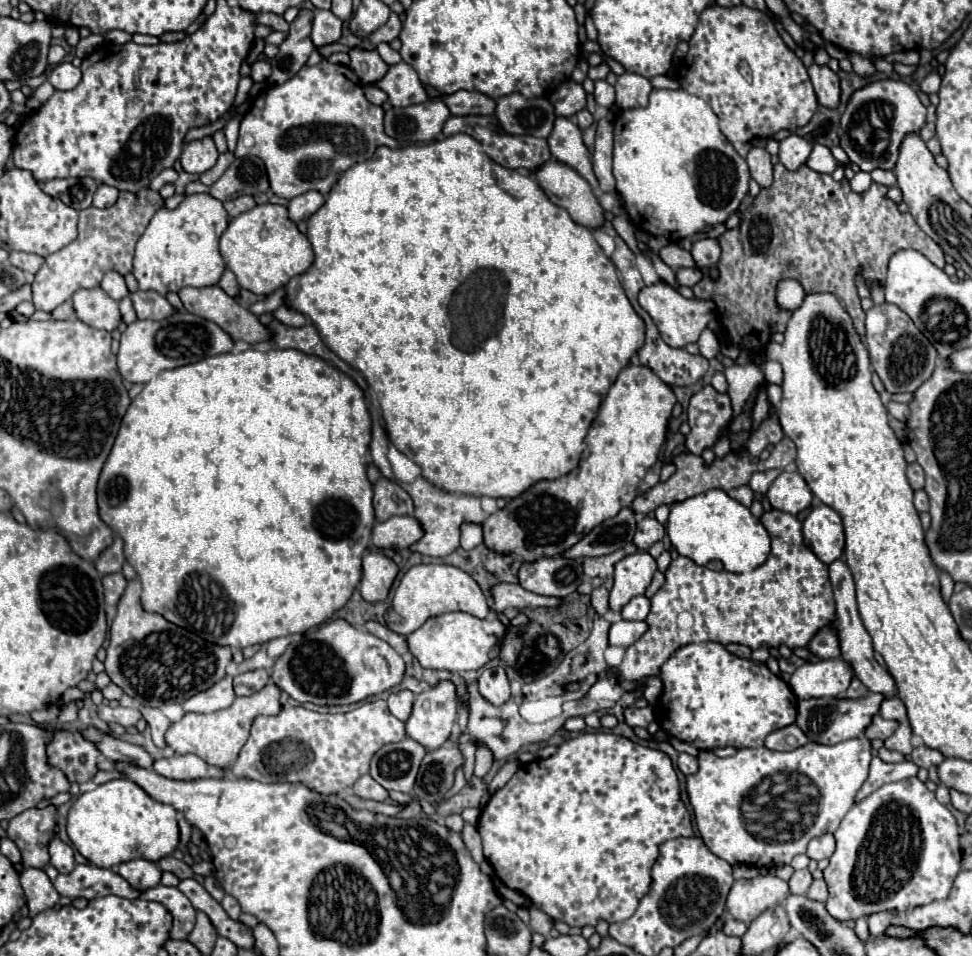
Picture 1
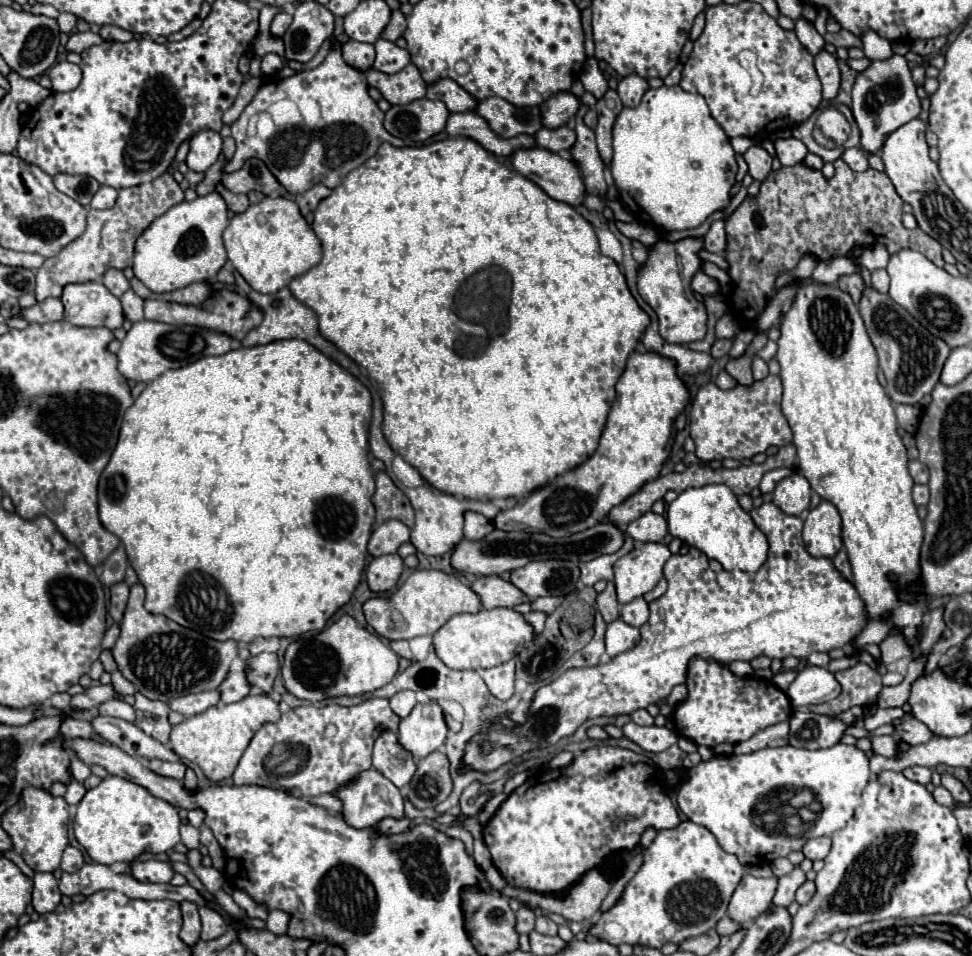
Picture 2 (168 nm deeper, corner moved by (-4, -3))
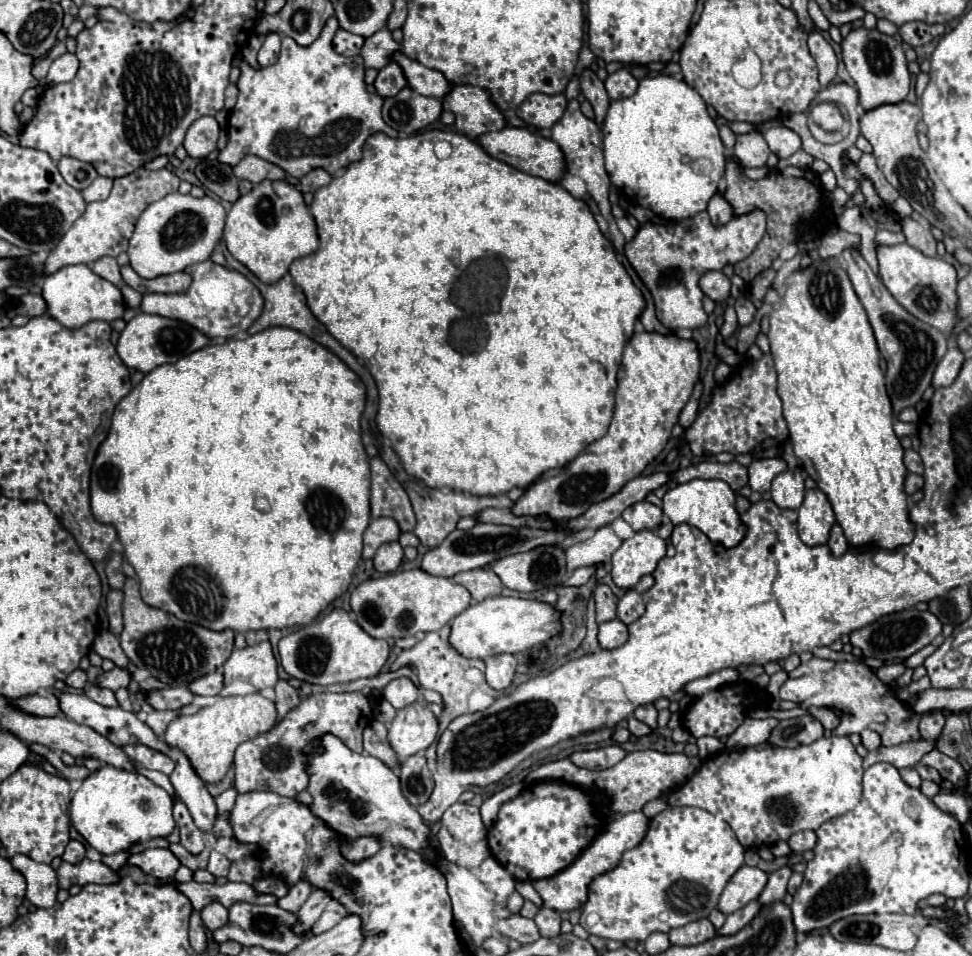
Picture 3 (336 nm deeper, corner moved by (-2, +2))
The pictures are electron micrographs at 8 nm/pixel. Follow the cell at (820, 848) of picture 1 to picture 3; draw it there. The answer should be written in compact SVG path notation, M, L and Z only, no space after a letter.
M799 831L799 833L791 835L791 839L787 843L793 853L803 853L803 851L809 851L815 847L817 835L815 835L815 831Z

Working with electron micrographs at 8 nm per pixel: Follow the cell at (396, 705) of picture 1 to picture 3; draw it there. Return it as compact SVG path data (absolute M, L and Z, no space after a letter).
M399 677L393 679L385 689L383 689L383 697L395 707L395 709L403 709L407 705L413 705L417 701L419 689L417 685L409 679L409 677Z

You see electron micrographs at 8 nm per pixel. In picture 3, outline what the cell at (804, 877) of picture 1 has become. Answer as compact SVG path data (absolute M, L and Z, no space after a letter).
M781 867L781 869L773 871L769 875L769 881L767 881L765 889L759 895L759 901L763 905L781 901L785 897L785 893L787 893L787 881L789 881L789 877L791 877L791 867Z

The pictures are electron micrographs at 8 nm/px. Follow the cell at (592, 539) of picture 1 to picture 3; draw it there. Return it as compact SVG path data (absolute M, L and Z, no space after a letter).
M477 523L469 531L455 529L439 547L429 549L423 555L421 569L427 571L429 575L453 577L455 573L469 571L469 569L477 569L477 567L485 567L485 565L491 565L493 561L497 561L501 557L515 555L515 553L523 553L523 551L531 551L531 549L535 549L539 545L557 545L567 535L571 535L571 533L565 531L565 529L543 531L543 529L531 529L531 527L509 527L509 525Z

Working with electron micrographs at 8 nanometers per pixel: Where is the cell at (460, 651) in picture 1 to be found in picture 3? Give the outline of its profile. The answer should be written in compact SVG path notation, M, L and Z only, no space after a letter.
M487 597L473 607L467 607L461 615L451 621L451 645L463 657L487 659L497 653L519 653L537 643L543 643L559 633L559 611L555 605L535 601L535 599L519 599L519 597Z

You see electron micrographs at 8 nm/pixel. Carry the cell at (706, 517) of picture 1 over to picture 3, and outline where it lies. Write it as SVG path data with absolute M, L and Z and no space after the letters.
M693 479L689 483L675 485L663 497L663 513L673 525L687 523L701 529L711 543L723 543L725 547L735 547L745 537L745 525L735 511L735 493L721 479Z

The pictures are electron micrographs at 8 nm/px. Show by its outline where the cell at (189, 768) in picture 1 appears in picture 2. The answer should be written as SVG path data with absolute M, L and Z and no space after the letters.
M151 760L149 768L161 776L167 778L177 778L183 780L185 778L185 764L183 762L161 762L161 760Z

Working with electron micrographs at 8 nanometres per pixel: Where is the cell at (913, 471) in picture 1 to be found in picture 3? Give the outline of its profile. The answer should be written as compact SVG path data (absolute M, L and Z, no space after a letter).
M907 449L905 455L903 455L903 461L905 461L905 467L909 473L917 473L917 475L923 475L923 461L919 457L917 451L913 449Z

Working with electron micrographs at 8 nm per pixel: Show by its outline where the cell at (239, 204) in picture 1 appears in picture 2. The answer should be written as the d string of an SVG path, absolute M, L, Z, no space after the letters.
M217 184L217 192L225 198L227 208L229 208L233 214L241 214L241 212L245 212L245 210L251 206L251 202L249 202L249 198L247 198L245 194L233 194L233 192L225 190L221 184Z

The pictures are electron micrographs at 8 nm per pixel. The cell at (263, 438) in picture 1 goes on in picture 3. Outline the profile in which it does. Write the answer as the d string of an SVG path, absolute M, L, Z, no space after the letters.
M269 327L263 329L255 335L249 335L245 339L229 339L221 345L207 345L199 351L193 351L191 355L185 355L183 359L175 361L175 363L165 363L155 367L153 371L149 371L143 381L131 389L129 395L125 395L111 417L111 427L107 433L107 439L99 445L97 453L95 453L95 461L91 467L91 511L95 515L97 521L113 525L119 535L119 541L123 545L123 555L127 557L127 561L133 565L137 579L141 583L141 599L157 609L163 609L171 615L175 615L181 621L187 623L197 623L201 627L213 629L213 631L223 631L223 629L233 629L233 631L257 631L257 629L285 629L285 627L295 627L295 625L307 625L311 623L333 599L337 599L341 593L347 591L353 571L361 559L361 549L363 549L363 531L367 529L369 521L371 521L370 513L370 465L369 457L361 443L361 427L359 427L359 419L361 413L365 409L365 385L363 381L331 351L327 351L323 345L315 343L313 339L309 339L307 335L289 329L289 327Z

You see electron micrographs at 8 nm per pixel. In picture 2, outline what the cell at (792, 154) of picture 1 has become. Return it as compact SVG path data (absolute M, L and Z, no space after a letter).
M787 138L787 140L777 140L775 142L775 148L777 148L777 158L781 160L783 166L795 166L795 164L801 164L807 156L807 146L797 140L797 138Z

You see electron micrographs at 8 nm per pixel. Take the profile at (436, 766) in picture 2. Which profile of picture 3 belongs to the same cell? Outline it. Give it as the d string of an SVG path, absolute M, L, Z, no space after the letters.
M411 755L407 761L403 761L399 765L399 779L403 795L413 807L419 807L429 799L433 791L433 779L423 755Z

